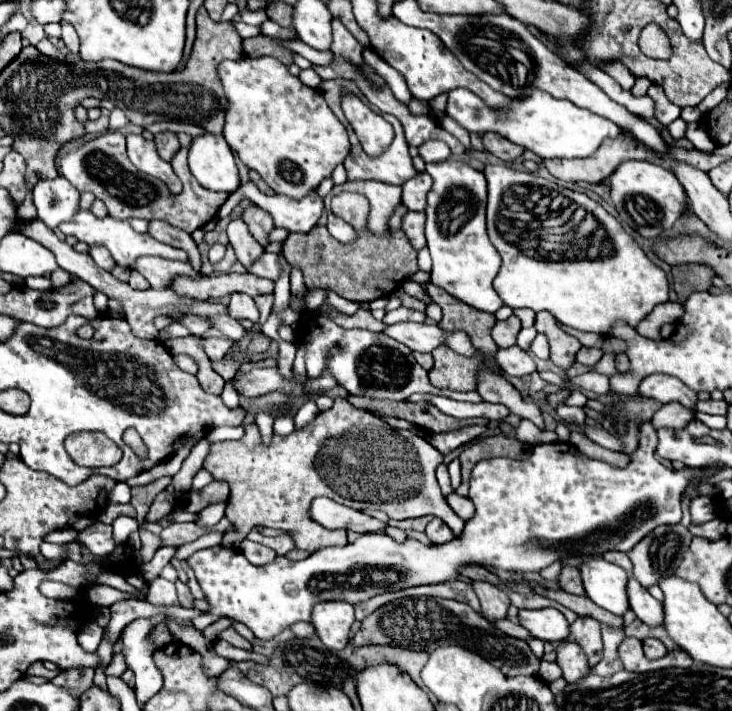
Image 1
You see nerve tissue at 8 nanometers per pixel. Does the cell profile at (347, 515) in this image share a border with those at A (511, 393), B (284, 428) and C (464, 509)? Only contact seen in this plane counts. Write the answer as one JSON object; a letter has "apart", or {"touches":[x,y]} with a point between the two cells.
{"A":"apart","B":"apart","C":"apart"}

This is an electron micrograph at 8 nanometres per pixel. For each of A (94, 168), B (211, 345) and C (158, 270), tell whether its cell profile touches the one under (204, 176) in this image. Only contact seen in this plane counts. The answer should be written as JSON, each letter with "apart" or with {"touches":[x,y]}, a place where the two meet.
{"A":{"touches":[198,180]},"B":"apart","C":"apart"}

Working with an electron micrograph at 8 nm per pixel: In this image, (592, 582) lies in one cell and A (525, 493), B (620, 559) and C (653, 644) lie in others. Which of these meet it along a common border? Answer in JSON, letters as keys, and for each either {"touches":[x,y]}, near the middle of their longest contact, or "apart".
{"A":{"touches":[594,556]},"B":{"touches":[616,565]},"C":"apart"}

